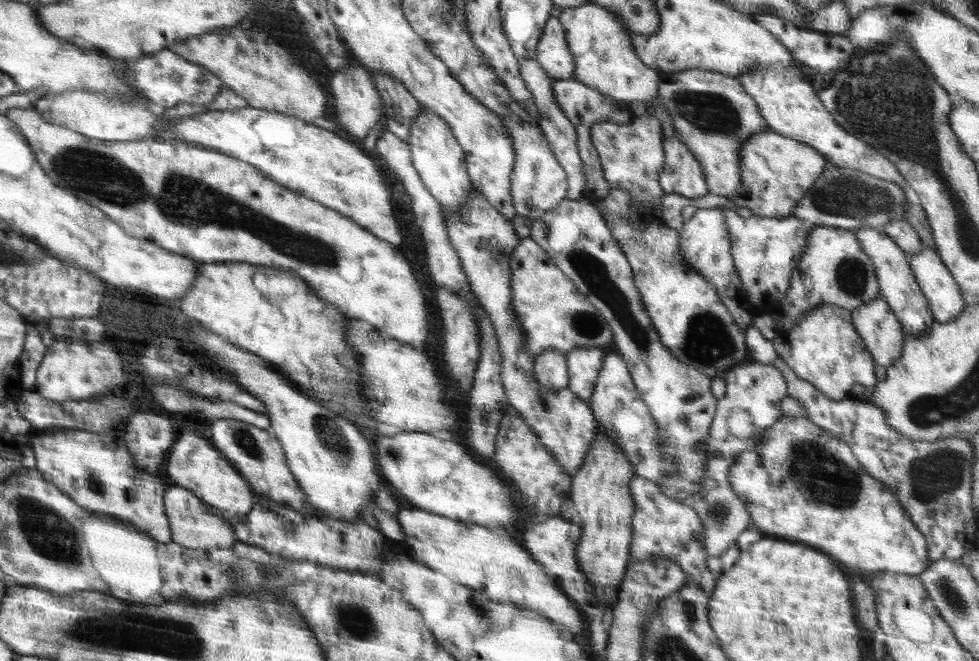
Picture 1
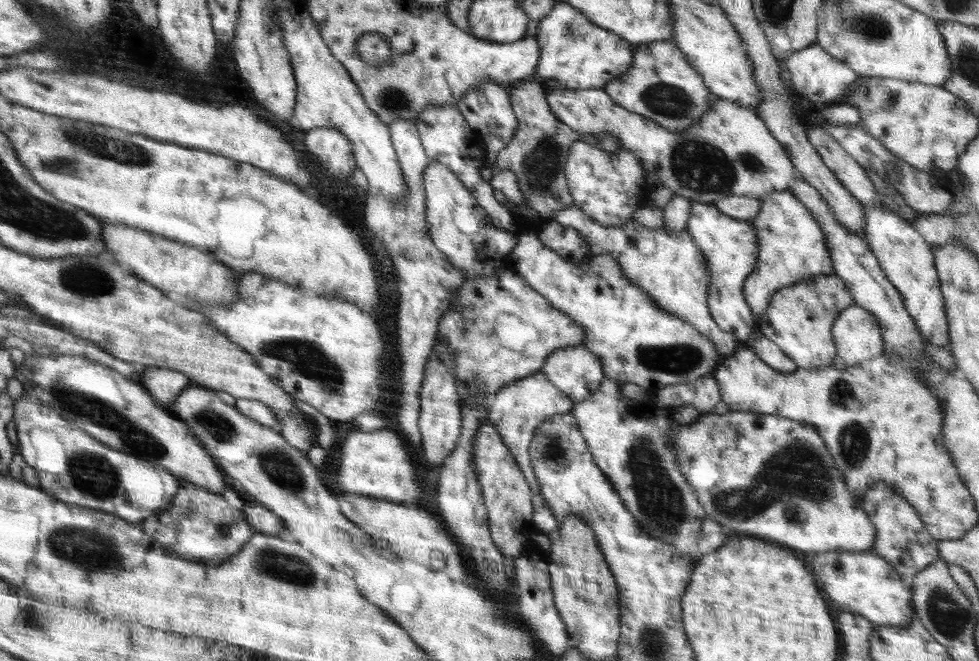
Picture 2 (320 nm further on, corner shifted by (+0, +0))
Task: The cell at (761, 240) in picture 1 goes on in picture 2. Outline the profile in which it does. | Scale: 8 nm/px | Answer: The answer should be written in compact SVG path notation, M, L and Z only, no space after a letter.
M694 202L686 229L706 259L711 278L707 305L712 318L722 330L746 341L754 332L754 315L744 298L743 282L759 261L759 241L754 226L750 221L722 214L712 203Z

